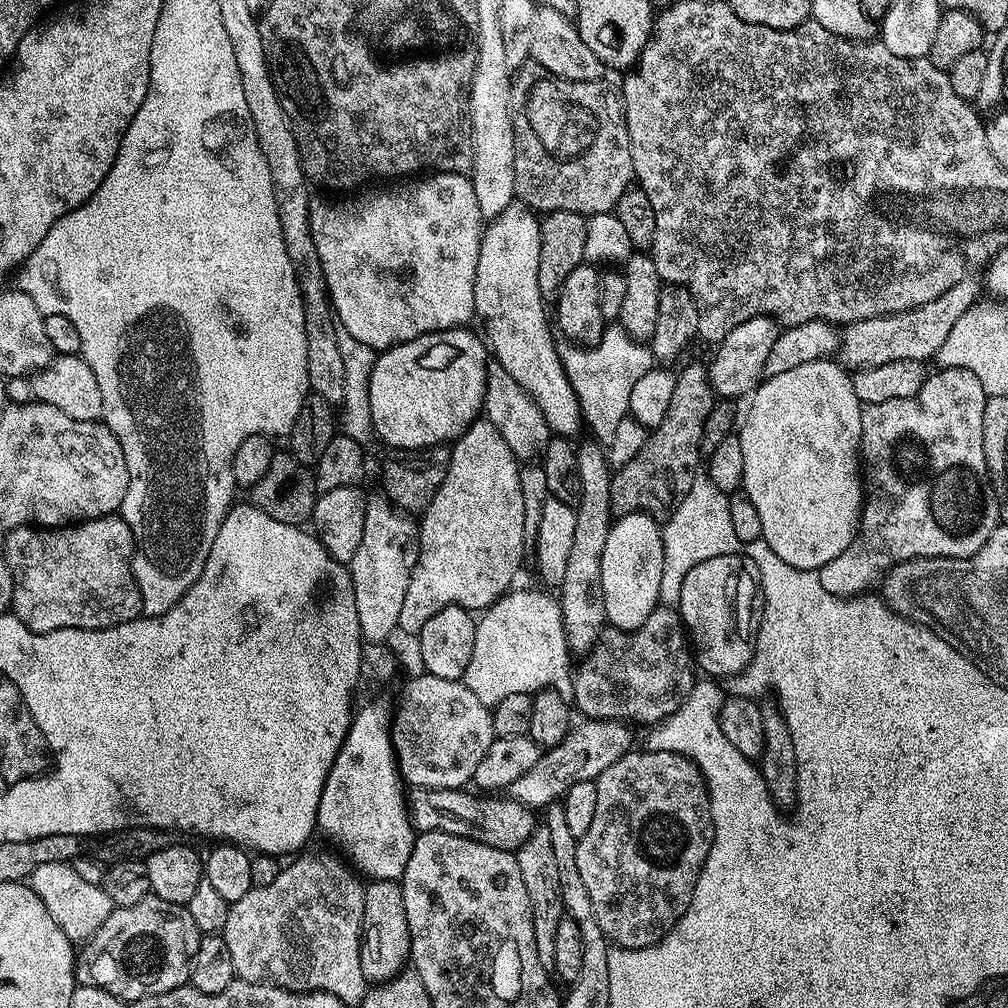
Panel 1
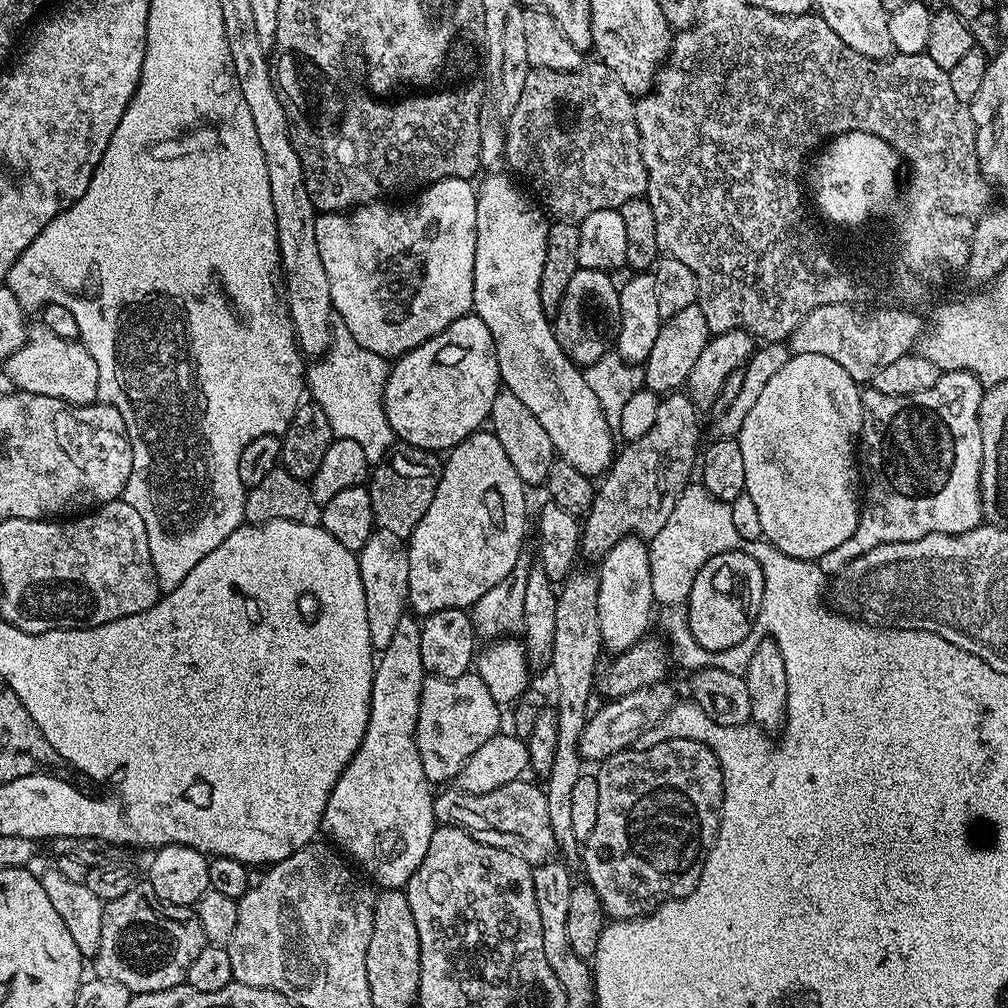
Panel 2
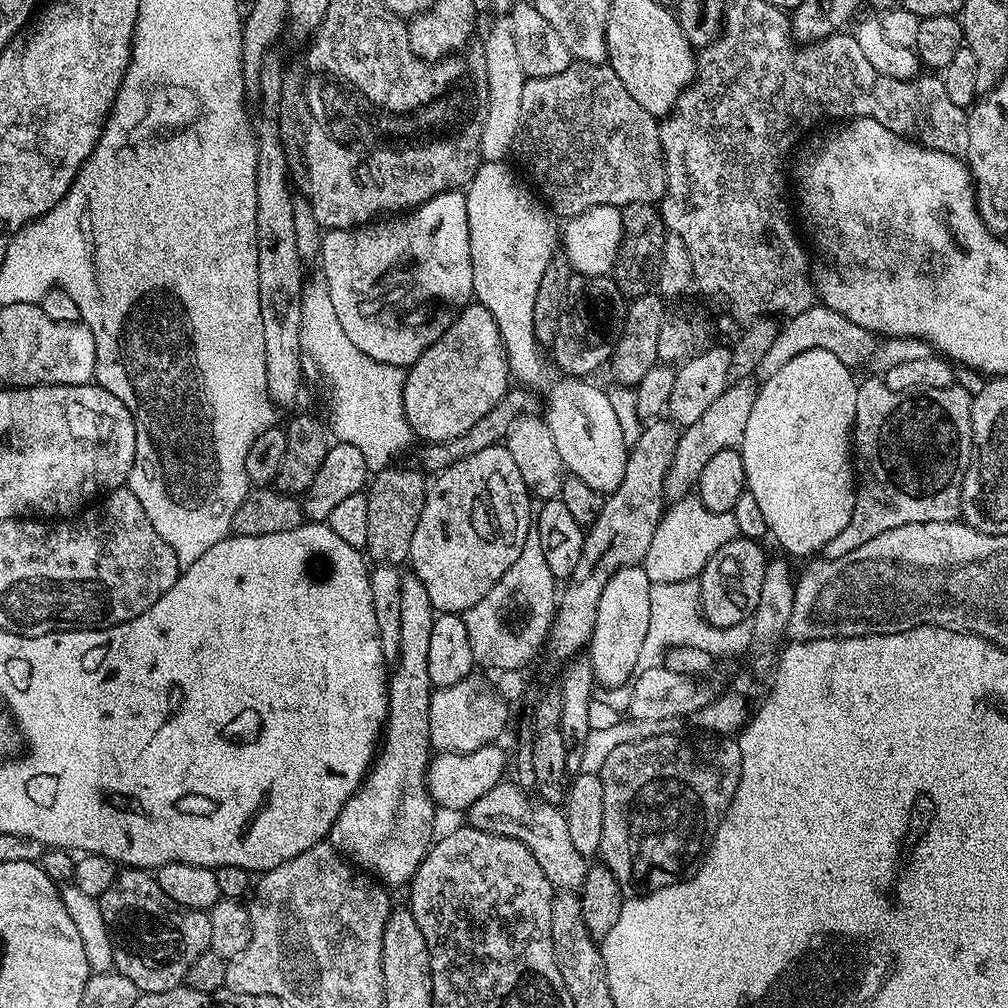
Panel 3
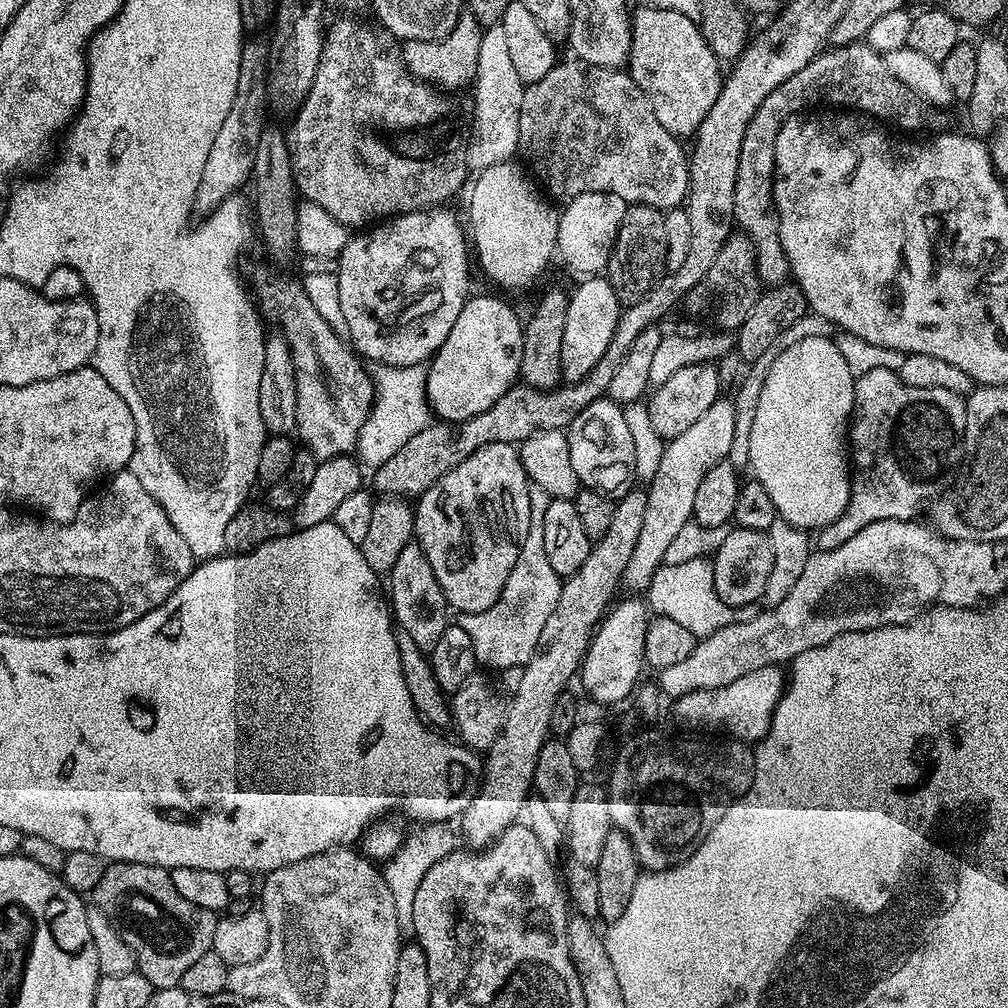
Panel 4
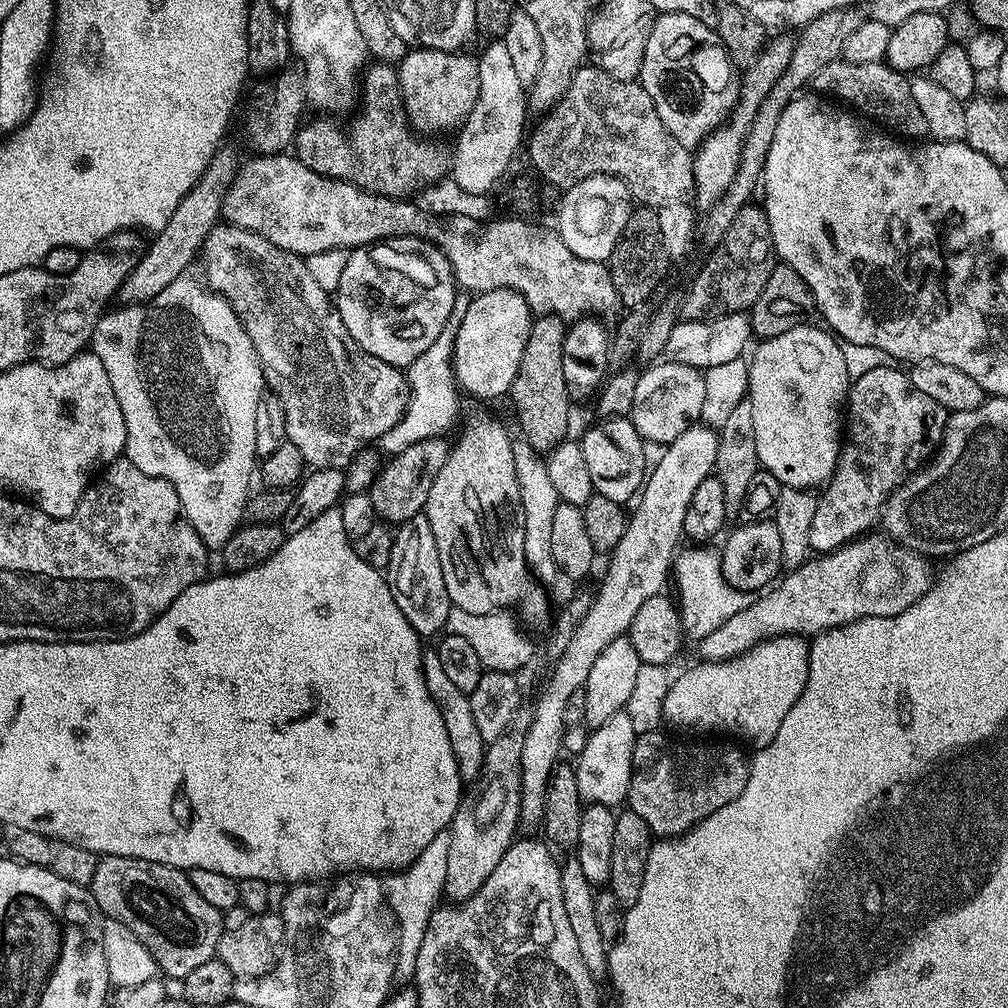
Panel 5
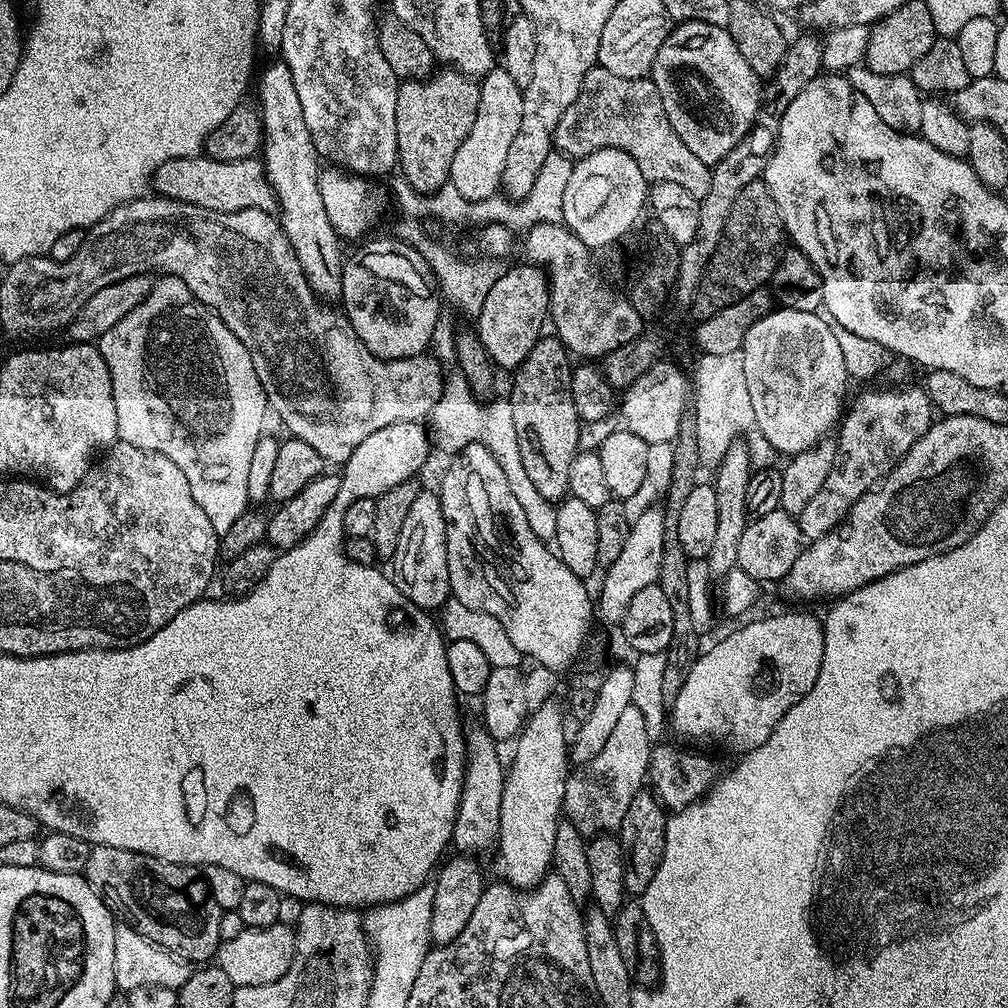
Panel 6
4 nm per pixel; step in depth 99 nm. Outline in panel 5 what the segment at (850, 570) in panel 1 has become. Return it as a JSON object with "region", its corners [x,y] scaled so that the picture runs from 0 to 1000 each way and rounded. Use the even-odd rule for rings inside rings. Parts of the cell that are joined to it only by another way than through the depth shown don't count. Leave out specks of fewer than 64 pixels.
{"region":[[[861,365],[853,374],[844,378],[841,387],[841,396],[839,398],[839,439],[834,443],[833,453],[829,459],[829,465],[825,467],[825,474],[816,483],[810,497],[808,506],[808,515],[804,518],[804,545],[807,549],[816,550],[818,548],[828,548],[830,544],[835,544],[839,540],[844,540],[846,536],[858,531],[865,519],[874,515],[877,507],[877,501],[880,500],[882,492],[905,471],[906,468],[912,468],[918,460],[924,457],[928,447],[933,443],[933,438],[937,436],[937,425],[940,421],[940,406],[932,401],[927,395],[915,391],[905,381],[904,372],[900,368],[892,369],[889,365]]]}

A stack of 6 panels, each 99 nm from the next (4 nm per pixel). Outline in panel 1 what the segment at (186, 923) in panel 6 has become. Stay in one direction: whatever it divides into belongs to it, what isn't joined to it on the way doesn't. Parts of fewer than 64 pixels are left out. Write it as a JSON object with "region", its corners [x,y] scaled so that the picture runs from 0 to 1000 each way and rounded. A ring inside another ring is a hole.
{"region":[[[150,887],[141,891],[141,895],[133,895],[133,899],[112,900],[109,911],[97,919],[95,926],[80,939],[83,941],[78,941],[75,949],[75,975],[97,978],[124,994],[182,980],[188,975],[192,942],[196,942],[199,928],[184,898],[165,895]]]}

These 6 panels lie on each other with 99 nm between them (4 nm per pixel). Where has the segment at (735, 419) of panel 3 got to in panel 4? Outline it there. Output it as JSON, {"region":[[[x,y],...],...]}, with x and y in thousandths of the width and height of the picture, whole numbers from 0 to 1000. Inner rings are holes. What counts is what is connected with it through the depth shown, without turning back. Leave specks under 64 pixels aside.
{"region":[[[715,395],[692,415],[692,419],[688,419],[678,431],[673,431],[673,435],[662,438],[659,442],[657,456],[653,459],[653,464],[642,477],[641,487],[643,497],[641,498],[641,515],[637,518],[637,530],[633,530],[633,539],[629,542],[629,550],[625,550],[625,559],[619,566],[618,582],[624,583],[624,588],[638,588],[646,580],[646,574],[657,560],[659,560],[659,551],[661,546],[673,531],[673,526],[681,522],[687,516],[687,507],[688,506],[688,493],[692,487],[692,481],[696,479],[696,474],[700,474],[700,469],[707,462],[712,462],[712,458],[721,456],[724,450],[724,442],[728,438],[728,411],[730,402],[725,396]]]}

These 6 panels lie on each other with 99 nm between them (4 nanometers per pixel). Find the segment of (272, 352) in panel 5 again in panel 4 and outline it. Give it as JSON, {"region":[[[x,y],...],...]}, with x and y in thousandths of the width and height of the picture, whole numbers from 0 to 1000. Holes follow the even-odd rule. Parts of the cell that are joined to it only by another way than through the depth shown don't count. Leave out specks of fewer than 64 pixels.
{"region":[[[254,266],[250,278],[248,286],[259,314],[263,318],[271,317],[276,329],[286,337],[295,385],[292,429],[298,432],[297,439],[311,448],[314,457],[346,451],[369,406],[373,392],[370,374],[360,365],[358,354],[342,340],[338,330],[312,308],[312,300],[304,296],[304,288],[297,277],[289,278],[266,266]]]}

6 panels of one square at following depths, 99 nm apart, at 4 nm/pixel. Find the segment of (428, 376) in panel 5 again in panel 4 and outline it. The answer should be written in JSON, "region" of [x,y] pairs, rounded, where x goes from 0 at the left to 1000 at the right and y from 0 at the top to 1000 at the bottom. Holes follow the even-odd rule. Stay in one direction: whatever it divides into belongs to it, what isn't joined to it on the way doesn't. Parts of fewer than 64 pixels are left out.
{"region":[[[382,361],[372,367],[374,368],[371,369],[373,392],[352,442],[352,447],[357,448],[356,455],[362,461],[365,459],[366,465],[369,466],[386,454],[391,454],[391,450],[395,450],[395,446],[403,442],[403,438],[407,438],[411,431],[415,431],[415,427],[419,427],[427,420],[421,361],[408,361],[398,365],[393,365],[390,361]]]}

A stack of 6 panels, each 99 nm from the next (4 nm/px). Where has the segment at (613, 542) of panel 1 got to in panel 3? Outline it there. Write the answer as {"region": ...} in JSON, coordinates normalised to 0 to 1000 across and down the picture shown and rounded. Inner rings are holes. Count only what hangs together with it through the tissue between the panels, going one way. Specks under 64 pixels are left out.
{"region":[[[638,562],[615,563],[597,593],[593,593],[593,609],[589,617],[589,629],[584,637],[581,650],[587,664],[599,683],[613,683],[622,680],[630,672],[633,649],[640,634],[644,631],[645,585],[648,577],[642,572]]]}

